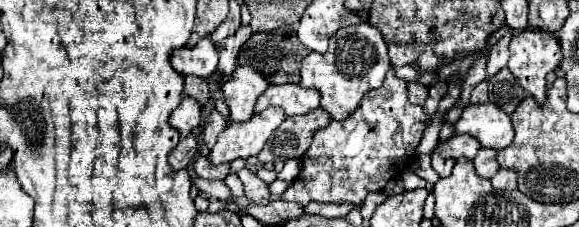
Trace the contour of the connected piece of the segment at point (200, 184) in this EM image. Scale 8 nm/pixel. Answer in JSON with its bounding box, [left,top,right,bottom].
[187,158,233,201]

